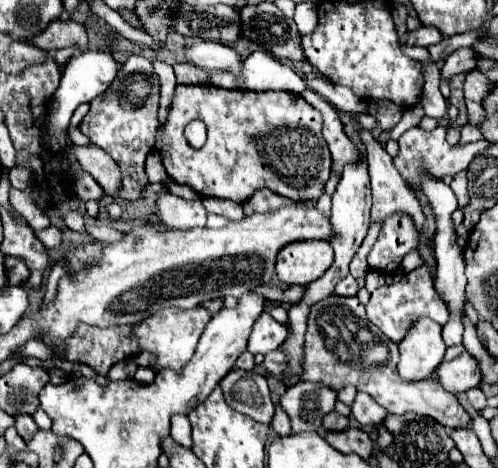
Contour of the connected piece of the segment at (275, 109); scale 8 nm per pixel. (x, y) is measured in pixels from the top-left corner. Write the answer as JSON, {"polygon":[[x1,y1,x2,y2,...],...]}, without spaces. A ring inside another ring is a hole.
{"polygon":[[212,84,200,86,176,86,172,108,164,124,164,148,162,162,168,176,178,182,194,188,202,198,226,198,232,202,246,202,256,190,270,188,280,196,290,200,312,200,316,202,324,184,330,178,330,150,322,138,322,114,306,104,300,94,290,92,242,92,242,90,224,90],[200,118,208,126,208,140,198,150,192,148,184,138,184,128,190,120],[276,130,276,138,264,138]]}

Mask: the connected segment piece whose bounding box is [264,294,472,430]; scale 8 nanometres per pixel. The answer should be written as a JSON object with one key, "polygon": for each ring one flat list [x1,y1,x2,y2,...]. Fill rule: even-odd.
{"polygon":[[332,294,330,298,318,302,312,306,310,310,310,316,308,316,308,330,306,330,306,340,304,340,304,358,302,358,302,372,300,374,288,374,288,358,286,358,286,352,282,348,266,354,264,358,264,368,274,374,282,384,286,386,294,386,298,382,318,382,318,384,324,384,324,386,330,386,332,390,342,390,344,386,352,384,356,386,356,390,362,390,362,392,368,392,378,404,382,404,390,414,404,414,404,412,416,412,416,414,422,414,422,416,430,416,434,420,438,420,446,430,454,430,458,426,470,426,472,420,468,416,468,412,464,412,462,404,458,402,456,396,452,394,444,394,438,384,436,378,428,378,428,380,420,380,420,382,404,382,398,372,396,372,396,364,398,364,398,348,396,344,383,335,383,333,372,323,368,322,366,317,366,308,360,304,358,298,344,298,344,296,336,296],[336,312,352,312,354,316,358,316,358,319,367,325,369,330,379,340,385,342,388,348,392,348,390,352,390,358,388,362,384,364,364,364,362,362,362,356,356,356,352,360,348,358,340,358,340,352,338,352,338,340,336,340,336,334,332,334,332,326,330,322,332,316]]}

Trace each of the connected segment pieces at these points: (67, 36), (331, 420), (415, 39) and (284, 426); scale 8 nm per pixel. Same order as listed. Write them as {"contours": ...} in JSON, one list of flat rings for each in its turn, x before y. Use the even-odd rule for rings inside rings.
{"contours":[[[54,20,48,24,48,28,44,28,38,36,34,36,30,40,36,48,46,50,46,52,56,52,60,48,66,46,86,46,88,38,86,38,86,30,84,26,80,26,74,20]],[[336,412,326,414,326,418,322,418,322,426,320,426,322,432,340,432,340,430,346,430,346,428,348,428,348,418,340,416]],[[420,26,412,32,408,32,408,44,410,46,432,46,432,44,438,44,442,40,442,34,436,30,436,28,428,28,428,26]],[[276,406,276,414,274,414,274,420,272,420,272,428,276,430,278,436,288,436,292,432,290,430,290,418,288,418,288,414,280,406]]]}

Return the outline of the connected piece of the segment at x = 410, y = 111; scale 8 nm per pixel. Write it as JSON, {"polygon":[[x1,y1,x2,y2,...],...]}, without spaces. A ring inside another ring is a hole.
{"polygon":[[412,106,412,108,406,108,406,110,404,110,402,120,400,120,400,122,398,122,392,130,390,130,390,138,392,138,392,140,398,140,398,138,400,138,406,130,418,126,422,116,424,116,422,106]]}

